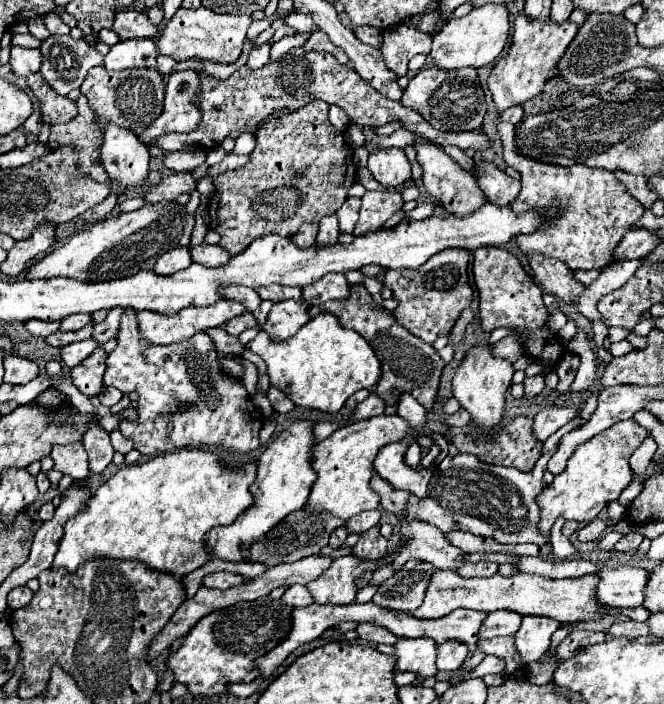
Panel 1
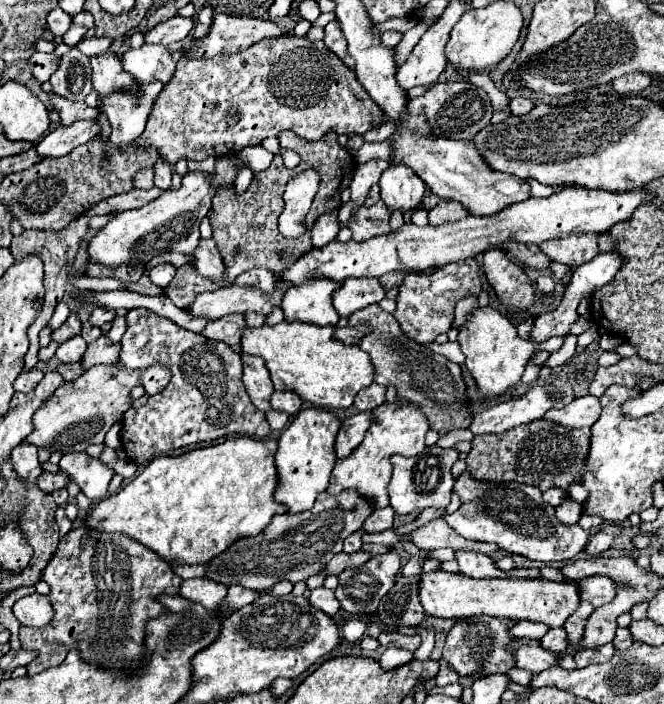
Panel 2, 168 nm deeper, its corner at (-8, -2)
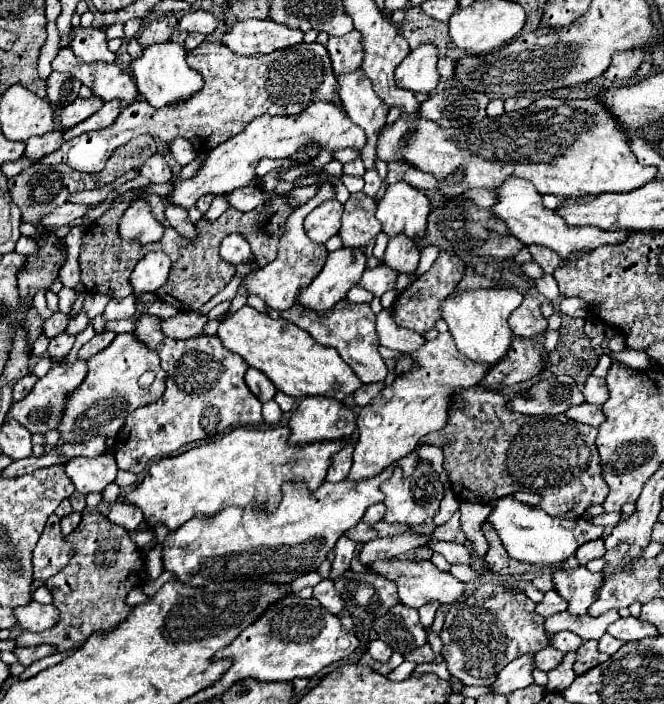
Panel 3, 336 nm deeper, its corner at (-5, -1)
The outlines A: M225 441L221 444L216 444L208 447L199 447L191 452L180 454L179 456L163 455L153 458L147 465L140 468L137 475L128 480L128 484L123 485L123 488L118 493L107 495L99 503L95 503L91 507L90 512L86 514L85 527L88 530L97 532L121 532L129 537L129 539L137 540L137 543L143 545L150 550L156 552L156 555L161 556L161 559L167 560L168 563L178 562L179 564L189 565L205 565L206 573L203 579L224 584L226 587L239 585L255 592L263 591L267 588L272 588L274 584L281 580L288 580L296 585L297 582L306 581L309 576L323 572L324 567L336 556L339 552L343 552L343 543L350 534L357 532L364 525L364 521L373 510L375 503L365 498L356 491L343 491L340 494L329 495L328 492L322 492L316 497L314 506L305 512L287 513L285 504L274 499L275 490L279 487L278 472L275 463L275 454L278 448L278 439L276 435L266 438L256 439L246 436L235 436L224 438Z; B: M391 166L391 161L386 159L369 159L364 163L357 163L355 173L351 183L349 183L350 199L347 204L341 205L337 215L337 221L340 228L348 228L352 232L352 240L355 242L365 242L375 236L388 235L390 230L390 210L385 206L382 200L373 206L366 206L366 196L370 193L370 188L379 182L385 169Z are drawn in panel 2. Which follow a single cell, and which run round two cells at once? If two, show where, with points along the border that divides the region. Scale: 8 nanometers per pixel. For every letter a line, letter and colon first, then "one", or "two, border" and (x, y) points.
A: two, border (286, 513), (277, 513), (270, 523), (256, 535), (239, 537), (206, 564)
B: two, border (364, 204), (350, 216), (347, 221), (347, 227)

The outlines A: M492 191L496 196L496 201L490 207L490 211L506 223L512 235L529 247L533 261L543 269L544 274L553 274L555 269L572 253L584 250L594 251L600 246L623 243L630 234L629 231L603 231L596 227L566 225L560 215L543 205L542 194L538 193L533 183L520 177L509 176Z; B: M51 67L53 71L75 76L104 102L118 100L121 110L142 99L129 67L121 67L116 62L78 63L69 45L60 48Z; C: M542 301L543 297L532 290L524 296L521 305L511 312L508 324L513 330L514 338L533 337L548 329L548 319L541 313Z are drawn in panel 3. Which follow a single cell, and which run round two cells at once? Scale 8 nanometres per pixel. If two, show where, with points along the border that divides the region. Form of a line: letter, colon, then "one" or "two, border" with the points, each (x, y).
A: two, border (527, 245), (533, 243), (544, 245), (563, 260)
B: one
C: one

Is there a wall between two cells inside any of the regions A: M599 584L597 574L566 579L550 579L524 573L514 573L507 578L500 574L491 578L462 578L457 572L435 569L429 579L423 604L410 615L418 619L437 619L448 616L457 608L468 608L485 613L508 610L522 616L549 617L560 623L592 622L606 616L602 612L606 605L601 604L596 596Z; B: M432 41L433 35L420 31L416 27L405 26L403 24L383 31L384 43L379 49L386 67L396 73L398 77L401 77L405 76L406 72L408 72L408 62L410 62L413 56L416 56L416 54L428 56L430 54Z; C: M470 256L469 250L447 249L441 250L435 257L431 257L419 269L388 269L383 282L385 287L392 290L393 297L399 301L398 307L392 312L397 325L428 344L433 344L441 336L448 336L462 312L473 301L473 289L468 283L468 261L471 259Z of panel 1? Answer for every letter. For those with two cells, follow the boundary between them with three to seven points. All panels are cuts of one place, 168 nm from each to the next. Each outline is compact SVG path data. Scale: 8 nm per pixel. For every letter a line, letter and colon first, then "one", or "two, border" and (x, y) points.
A: one
B: one
C: one

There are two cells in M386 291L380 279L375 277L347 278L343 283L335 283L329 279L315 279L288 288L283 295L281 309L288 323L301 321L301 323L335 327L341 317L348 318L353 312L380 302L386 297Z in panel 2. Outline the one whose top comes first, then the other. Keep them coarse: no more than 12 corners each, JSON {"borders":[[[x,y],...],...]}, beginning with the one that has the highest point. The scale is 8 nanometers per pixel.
{"borders":[[[347,278],[333,293],[339,316],[380,302],[378,278]],[[329,279],[291,286],[281,309],[288,323],[335,327],[341,320]]]}

